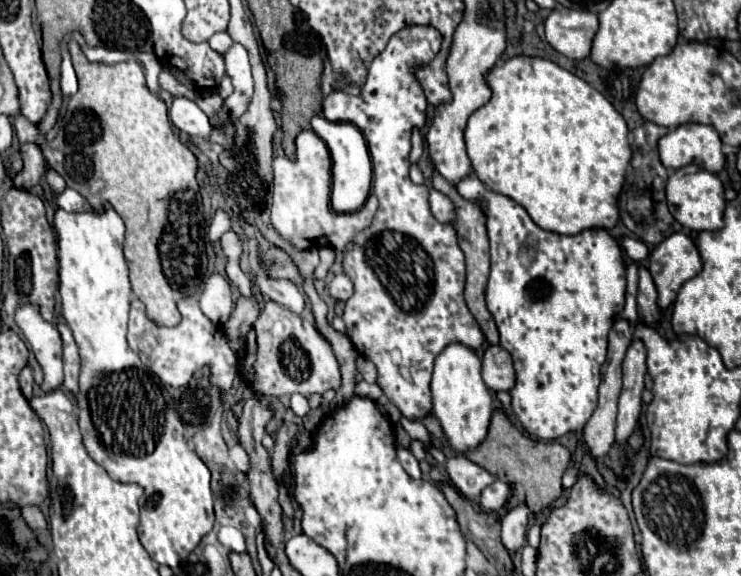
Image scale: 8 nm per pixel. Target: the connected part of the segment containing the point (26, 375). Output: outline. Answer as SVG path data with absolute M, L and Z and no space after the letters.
M25 365L19 373L19 385L21 385L21 391L27 399L33 397L33 369L29 365Z

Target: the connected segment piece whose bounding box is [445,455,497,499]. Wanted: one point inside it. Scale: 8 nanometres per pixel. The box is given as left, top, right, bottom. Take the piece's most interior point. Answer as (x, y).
(470, 479)

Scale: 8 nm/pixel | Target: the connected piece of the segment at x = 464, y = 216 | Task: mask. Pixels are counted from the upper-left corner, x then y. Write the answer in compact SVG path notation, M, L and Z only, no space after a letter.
M433 171L433 187L439 189L441 193L453 197L453 203L455 203L455 209L457 209L457 219L453 223L453 227L457 229L457 237L459 237L459 245L465 253L465 259L467 259L467 285L465 285L465 301L467 301L467 307L471 309L471 313L475 315L475 319L479 321L483 333L485 333L485 339L487 343L491 345L497 345L499 343L499 331L497 331L497 325L495 325L495 319L493 315L489 313L487 309L487 303L485 303L485 287L487 287L487 279L489 279L489 239L487 239L487 229L485 229L485 213L481 209L481 203L479 201L467 201L463 199L455 187L445 181L443 175L439 175L437 171Z

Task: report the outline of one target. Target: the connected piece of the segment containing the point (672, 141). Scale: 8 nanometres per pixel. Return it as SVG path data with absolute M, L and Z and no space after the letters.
M689 123L661 137L659 155L665 167L679 169L689 163L697 163L711 173L719 173L725 165L721 145L721 137L713 127Z

